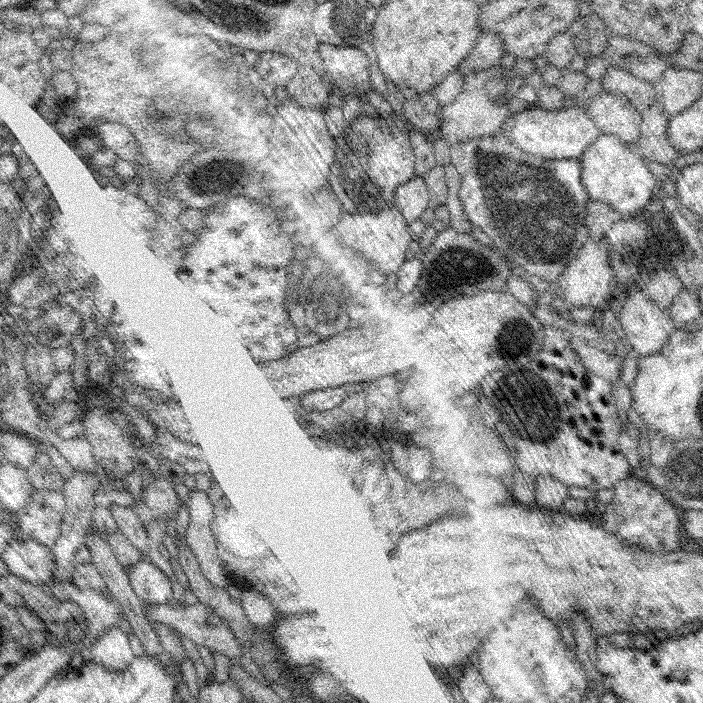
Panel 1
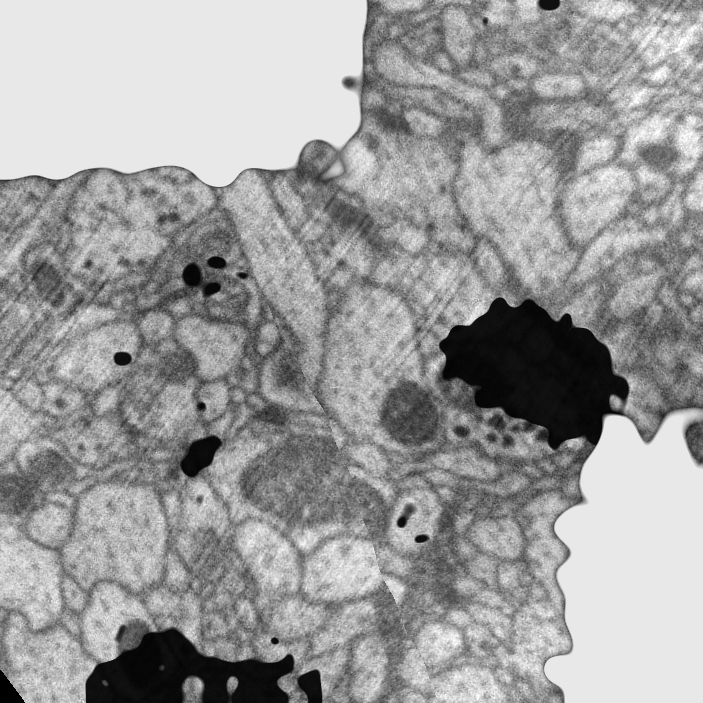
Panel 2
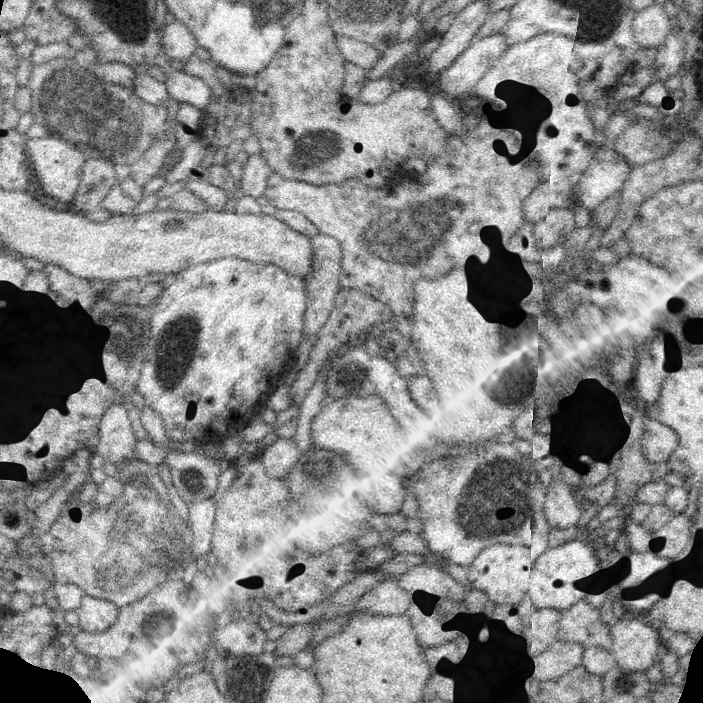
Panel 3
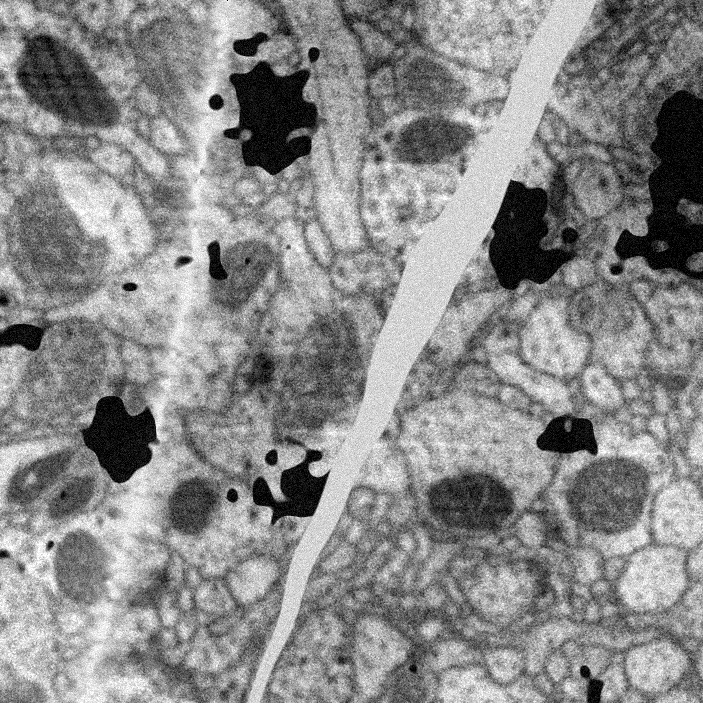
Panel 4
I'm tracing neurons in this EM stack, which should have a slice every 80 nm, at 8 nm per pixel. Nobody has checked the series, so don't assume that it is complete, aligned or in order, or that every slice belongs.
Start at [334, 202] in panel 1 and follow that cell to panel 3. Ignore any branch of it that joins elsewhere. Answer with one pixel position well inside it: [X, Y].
[279, 459]

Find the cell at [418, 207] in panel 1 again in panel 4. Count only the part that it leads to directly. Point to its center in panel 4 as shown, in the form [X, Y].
[601, 388]

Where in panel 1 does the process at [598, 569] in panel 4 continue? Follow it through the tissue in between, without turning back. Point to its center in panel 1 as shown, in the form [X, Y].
[588, 280]

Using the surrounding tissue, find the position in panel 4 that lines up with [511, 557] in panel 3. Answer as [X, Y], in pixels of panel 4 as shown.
[663, 520]

